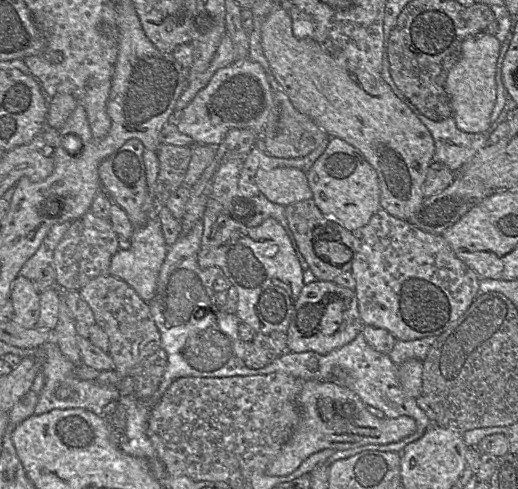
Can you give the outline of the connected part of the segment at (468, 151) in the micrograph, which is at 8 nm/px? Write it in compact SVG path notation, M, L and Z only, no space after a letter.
M405 97L405 100L434 139L434 162L441 162L457 173L471 158L487 146L488 141L483 133L461 131L452 116L442 121L430 120L409 99Z

